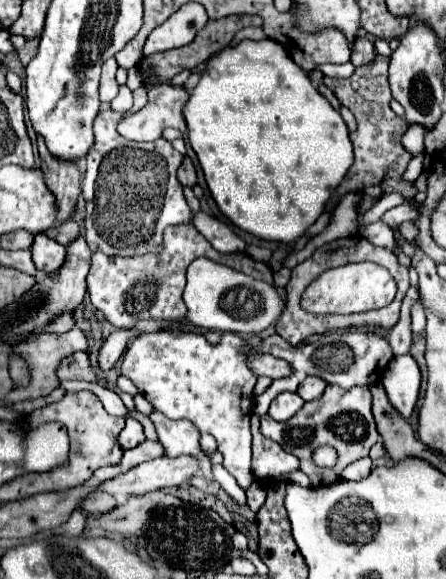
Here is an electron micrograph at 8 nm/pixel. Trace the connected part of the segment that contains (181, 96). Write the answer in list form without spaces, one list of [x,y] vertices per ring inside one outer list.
[[[156,85],[148,89],[148,103],[134,115],[128,115],[118,125],[118,133],[130,141],[156,141],[164,129],[174,127],[186,135],[182,107],[188,101],[188,91],[182,87]]]

